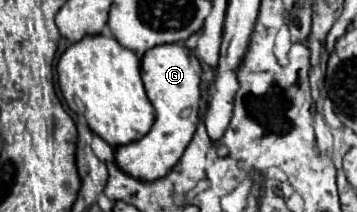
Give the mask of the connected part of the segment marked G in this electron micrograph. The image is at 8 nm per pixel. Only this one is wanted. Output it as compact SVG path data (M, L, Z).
M177 43L157 45L143 55L141 77L147 97L155 109L155 121L145 137L129 145L113 147L113 153L115 153L115 163L123 173L149 183L165 177L175 167L175 163L181 159L185 147L189 145L195 133L199 121L199 99L201 99L199 91L201 65L197 57L183 45Z

